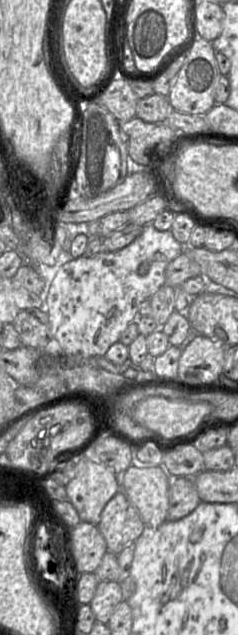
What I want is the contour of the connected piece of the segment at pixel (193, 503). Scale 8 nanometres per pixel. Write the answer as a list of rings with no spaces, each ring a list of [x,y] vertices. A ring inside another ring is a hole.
[[[171,477],[168,490],[167,520],[179,520],[190,514],[201,502],[193,477]]]

